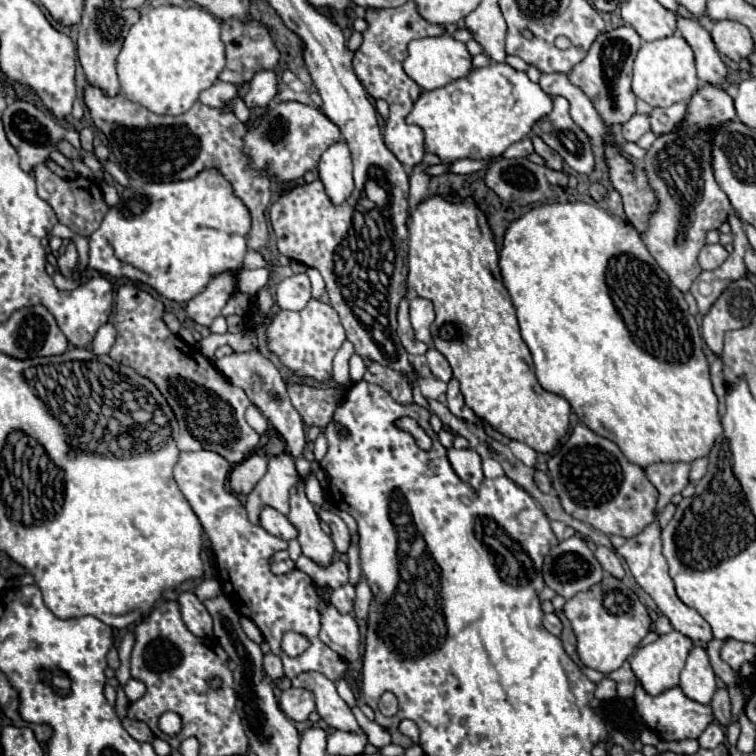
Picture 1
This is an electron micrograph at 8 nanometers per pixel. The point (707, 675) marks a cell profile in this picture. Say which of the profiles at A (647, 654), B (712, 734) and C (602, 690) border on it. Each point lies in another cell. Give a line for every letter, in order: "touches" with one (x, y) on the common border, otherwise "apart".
A: touches (685, 663)
B: apart
C: apart

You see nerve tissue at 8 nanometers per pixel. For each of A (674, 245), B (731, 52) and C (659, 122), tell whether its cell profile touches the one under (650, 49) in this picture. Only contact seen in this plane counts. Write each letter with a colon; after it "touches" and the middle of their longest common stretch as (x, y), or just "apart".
A: touches (694, 93)
B: apart
C: touches (669, 105)

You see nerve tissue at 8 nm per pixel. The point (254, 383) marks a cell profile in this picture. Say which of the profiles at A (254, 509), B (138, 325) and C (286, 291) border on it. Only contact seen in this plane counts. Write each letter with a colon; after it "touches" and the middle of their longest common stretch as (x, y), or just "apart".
A: touches (294, 461)
B: touches (231, 382)
C: apart

